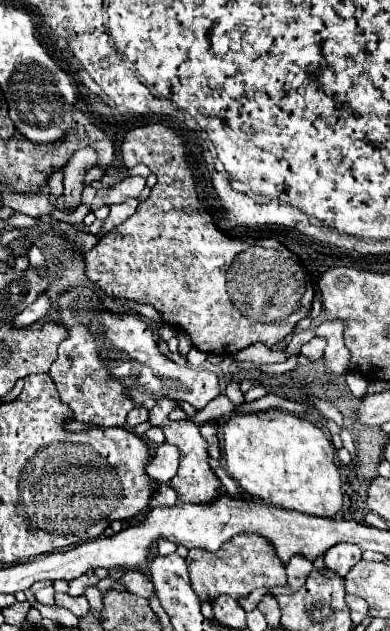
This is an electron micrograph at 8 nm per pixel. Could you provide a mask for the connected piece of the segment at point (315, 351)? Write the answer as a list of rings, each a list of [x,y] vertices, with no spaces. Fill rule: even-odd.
[[[312,338],[308,344],[302,346],[302,356],[306,356],[306,358],[312,360],[312,362],[322,360],[324,348],[326,348],[326,340],[322,340],[322,338]]]

